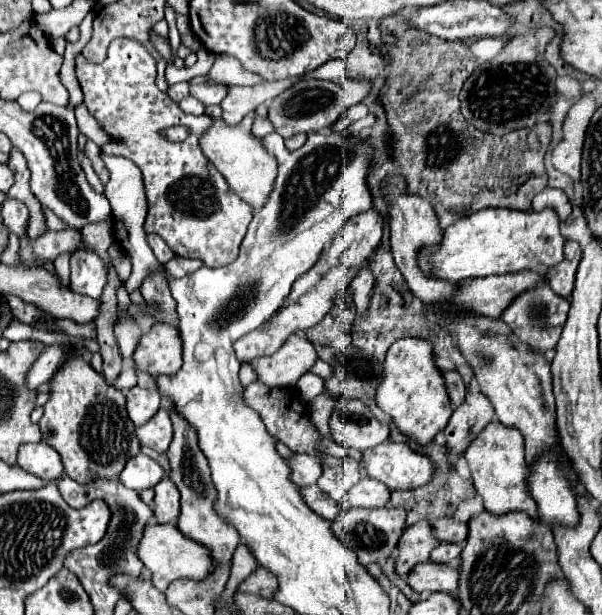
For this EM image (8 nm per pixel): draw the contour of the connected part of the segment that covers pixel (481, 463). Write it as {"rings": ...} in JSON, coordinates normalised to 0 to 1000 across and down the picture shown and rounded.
{"rings":[[[811,689],[801,706],[774,732],[774,748],[784,767],[787,793],[804,813],[804,829],[817,836],[841,836],[850,829],[874,833],[884,846],[894,846],[894,823],[877,800],[877,758],[870,748],[870,712],[854,696],[834,689]]]}

